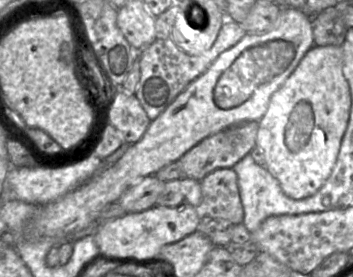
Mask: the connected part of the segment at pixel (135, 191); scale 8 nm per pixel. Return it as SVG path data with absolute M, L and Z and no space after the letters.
M149 175L128 188L117 202L127 213L141 212L156 205L164 187L164 181L156 175Z

